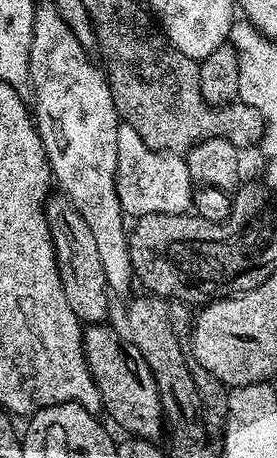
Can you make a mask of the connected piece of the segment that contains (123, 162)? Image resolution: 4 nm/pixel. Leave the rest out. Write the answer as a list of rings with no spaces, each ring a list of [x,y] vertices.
[[[119,125],[116,132],[116,196],[120,196],[123,215],[137,220],[145,214],[187,213],[194,205],[195,189],[183,155],[148,148],[148,144],[140,140],[136,128]]]

